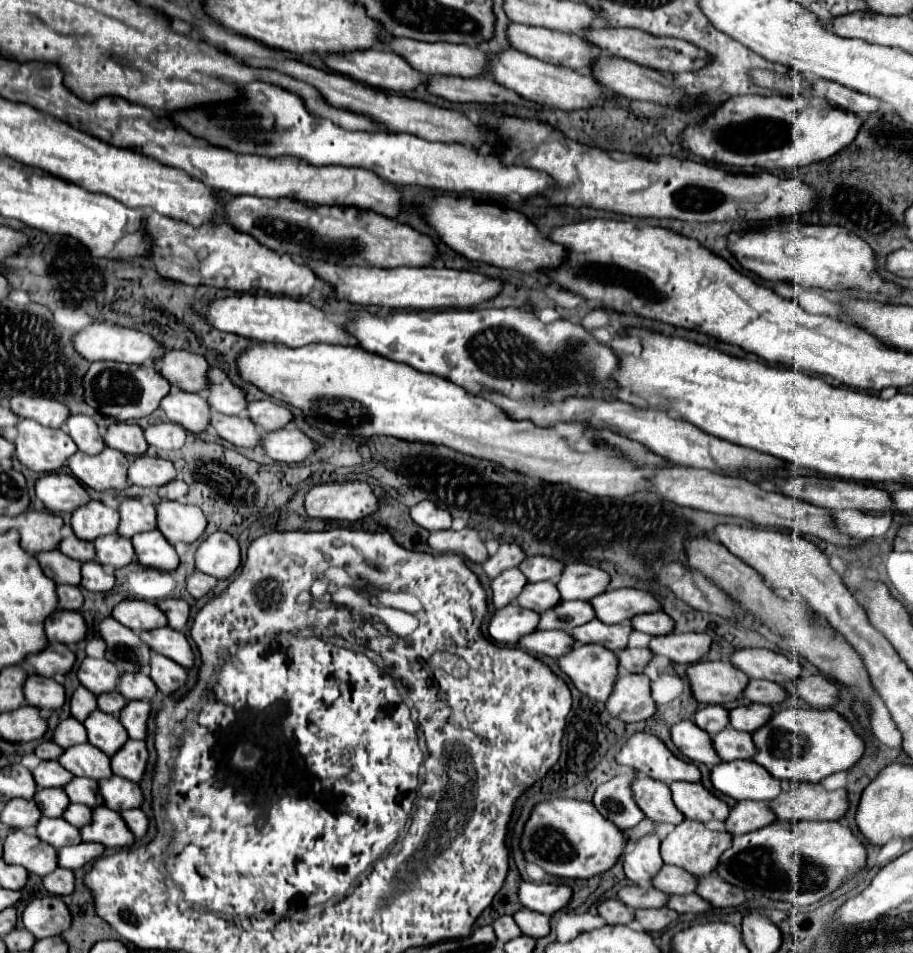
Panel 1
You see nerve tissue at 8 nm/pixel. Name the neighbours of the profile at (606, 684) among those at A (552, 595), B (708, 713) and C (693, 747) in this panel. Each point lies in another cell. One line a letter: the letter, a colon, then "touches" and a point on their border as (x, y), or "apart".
A: apart
B: apart
C: apart

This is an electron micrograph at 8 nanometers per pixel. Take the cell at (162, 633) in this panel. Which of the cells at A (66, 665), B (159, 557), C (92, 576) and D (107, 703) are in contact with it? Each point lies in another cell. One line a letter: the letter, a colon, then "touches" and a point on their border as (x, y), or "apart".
A: apart
B: apart
C: apart
D: apart

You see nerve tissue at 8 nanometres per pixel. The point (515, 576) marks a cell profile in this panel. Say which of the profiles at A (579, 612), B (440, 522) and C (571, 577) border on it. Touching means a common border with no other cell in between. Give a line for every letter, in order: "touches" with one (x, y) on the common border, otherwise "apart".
A: apart
B: apart
C: apart

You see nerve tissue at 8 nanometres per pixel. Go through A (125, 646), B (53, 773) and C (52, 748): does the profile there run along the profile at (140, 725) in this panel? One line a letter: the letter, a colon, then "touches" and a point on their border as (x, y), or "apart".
A: apart
B: apart
C: apart

